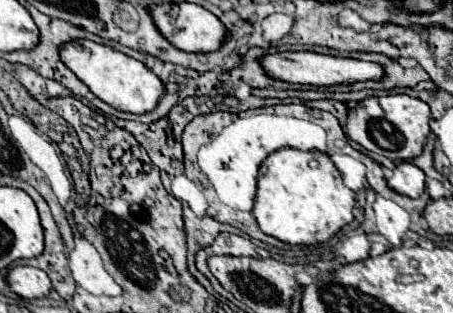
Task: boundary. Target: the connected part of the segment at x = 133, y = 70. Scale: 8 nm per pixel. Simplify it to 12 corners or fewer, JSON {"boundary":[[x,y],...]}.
{"boundary":[[89,39],[61,61],[101,101],[155,109],[163,83],[141,61]]}

